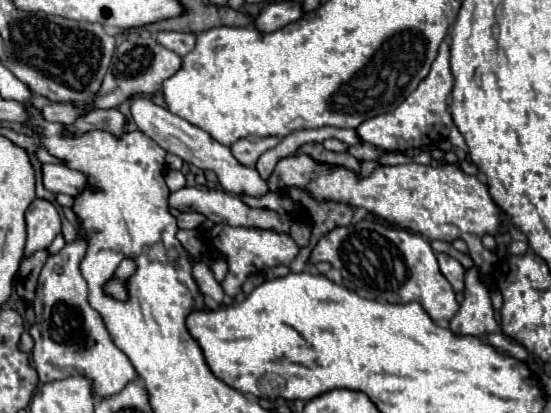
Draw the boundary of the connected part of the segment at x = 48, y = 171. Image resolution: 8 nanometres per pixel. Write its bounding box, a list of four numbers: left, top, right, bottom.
[41,163,85,195]

